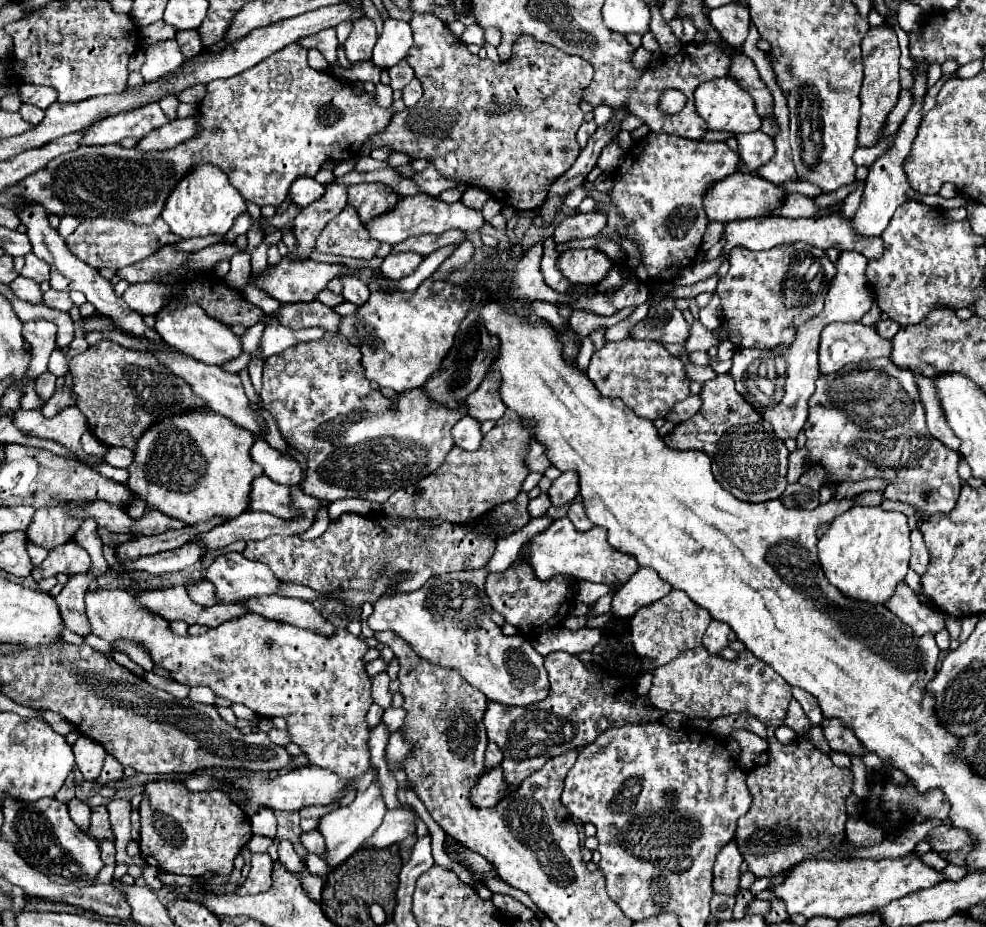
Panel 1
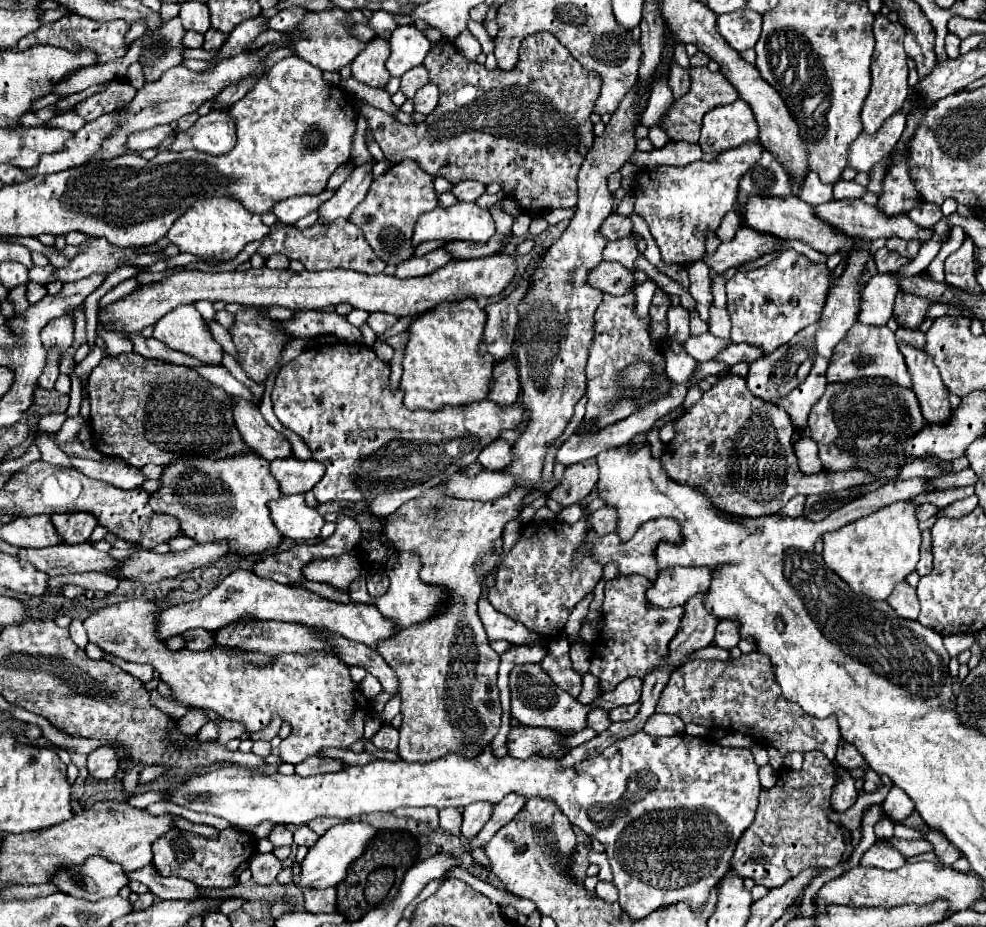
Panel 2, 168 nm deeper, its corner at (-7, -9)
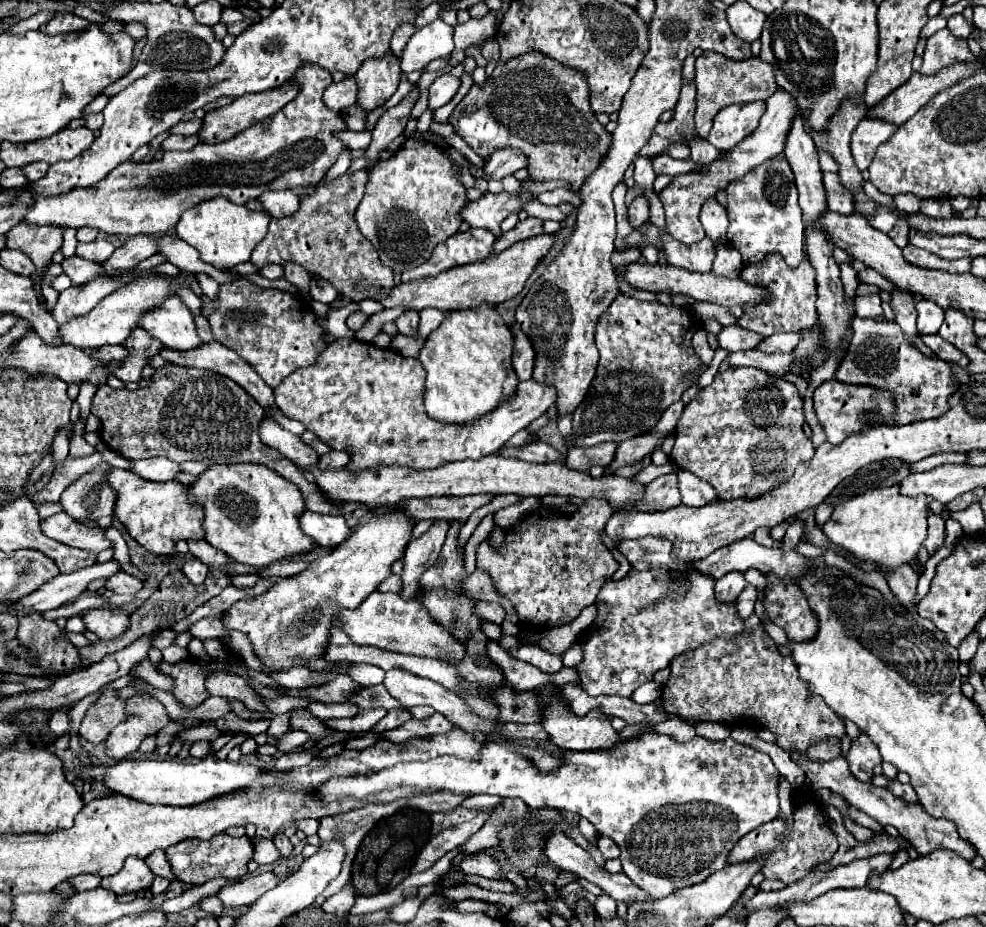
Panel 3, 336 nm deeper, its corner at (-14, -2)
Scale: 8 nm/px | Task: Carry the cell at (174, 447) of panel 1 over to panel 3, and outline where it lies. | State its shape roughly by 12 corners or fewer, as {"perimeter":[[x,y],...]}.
{"perimeter":[[254,463],[190,487],[206,541],[266,567],[318,547],[298,487]]}

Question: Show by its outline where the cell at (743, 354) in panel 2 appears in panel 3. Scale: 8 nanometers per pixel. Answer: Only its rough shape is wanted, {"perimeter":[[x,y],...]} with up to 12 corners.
{"perimeter":[[798,333],[766,337],[758,349],[764,353],[790,353],[800,341]]}

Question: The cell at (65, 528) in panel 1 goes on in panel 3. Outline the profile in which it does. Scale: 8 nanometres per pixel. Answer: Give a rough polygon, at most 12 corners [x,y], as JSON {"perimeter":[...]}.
{"perimeter":[[102,463],[78,477],[60,503],[70,517],[96,521],[114,513]]}

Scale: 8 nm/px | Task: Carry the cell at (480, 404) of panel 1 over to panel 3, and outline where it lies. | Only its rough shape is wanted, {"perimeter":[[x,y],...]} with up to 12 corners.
{"perimeter":[[516,331],[514,371],[520,381],[528,381],[534,371],[536,353],[524,335]]}

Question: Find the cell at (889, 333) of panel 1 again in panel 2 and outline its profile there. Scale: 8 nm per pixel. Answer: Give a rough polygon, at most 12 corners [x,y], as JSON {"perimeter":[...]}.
{"perimeter":[[905,330],[895,332],[897,342],[923,348],[925,334],[921,330]]}

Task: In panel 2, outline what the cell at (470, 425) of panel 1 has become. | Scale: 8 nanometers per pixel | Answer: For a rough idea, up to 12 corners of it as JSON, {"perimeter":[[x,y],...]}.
{"perimeter":[[497,438],[477,462],[501,470],[511,460],[511,444]]}

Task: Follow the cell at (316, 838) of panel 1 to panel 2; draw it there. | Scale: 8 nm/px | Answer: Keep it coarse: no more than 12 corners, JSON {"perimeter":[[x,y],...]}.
{"perimeter":[[307,826],[295,830],[295,844],[311,848],[319,836]]}

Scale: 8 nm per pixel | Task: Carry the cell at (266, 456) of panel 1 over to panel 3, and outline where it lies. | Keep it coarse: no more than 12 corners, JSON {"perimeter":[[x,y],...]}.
{"perimeter":[[330,451],[320,457],[320,469],[338,469],[350,463],[350,453]]}

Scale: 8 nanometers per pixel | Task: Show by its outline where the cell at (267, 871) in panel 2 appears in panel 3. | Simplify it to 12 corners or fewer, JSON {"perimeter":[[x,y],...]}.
{"perimeter":[[284,833],[272,841],[278,847],[282,859],[290,857],[292,843]]}

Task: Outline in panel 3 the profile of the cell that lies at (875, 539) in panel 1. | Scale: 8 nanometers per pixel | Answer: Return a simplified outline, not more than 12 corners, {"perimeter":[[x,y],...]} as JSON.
{"perimeter":[[898,485],[836,505],[822,531],[884,571],[926,537],[926,497]]}

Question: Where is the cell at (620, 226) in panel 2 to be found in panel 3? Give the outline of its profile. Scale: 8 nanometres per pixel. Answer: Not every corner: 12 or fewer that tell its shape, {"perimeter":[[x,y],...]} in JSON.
{"perimeter":[[638,195],[628,207],[634,229],[648,221],[648,199]]}

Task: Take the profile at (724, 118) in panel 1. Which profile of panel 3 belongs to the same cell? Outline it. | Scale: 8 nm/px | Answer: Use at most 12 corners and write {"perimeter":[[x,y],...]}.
{"perimeter":[[764,101],[724,107],[708,143],[730,151],[752,135]]}

